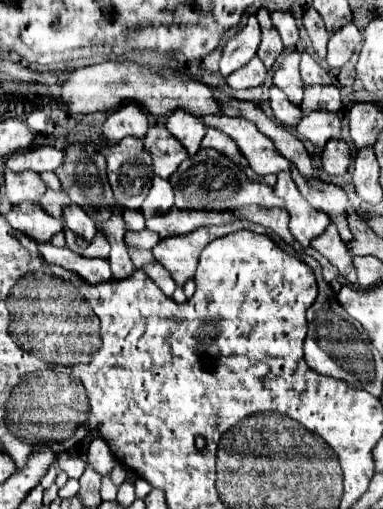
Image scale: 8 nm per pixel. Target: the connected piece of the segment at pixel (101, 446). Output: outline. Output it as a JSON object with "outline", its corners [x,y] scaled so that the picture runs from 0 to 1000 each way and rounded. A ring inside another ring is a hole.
{"outline":[[[245,861],[230,876],[230,900],[225,908],[245,919],[245,927],[256,927],[261,935],[277,935],[298,923],[298,916],[308,912],[308,904],[298,900],[298,892],[287,888],[282,872],[266,861]]]}

